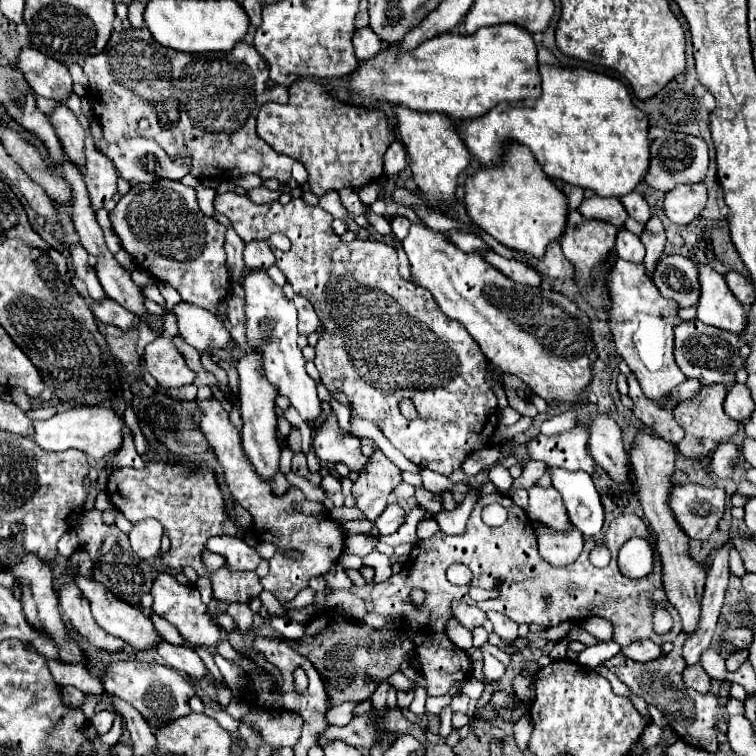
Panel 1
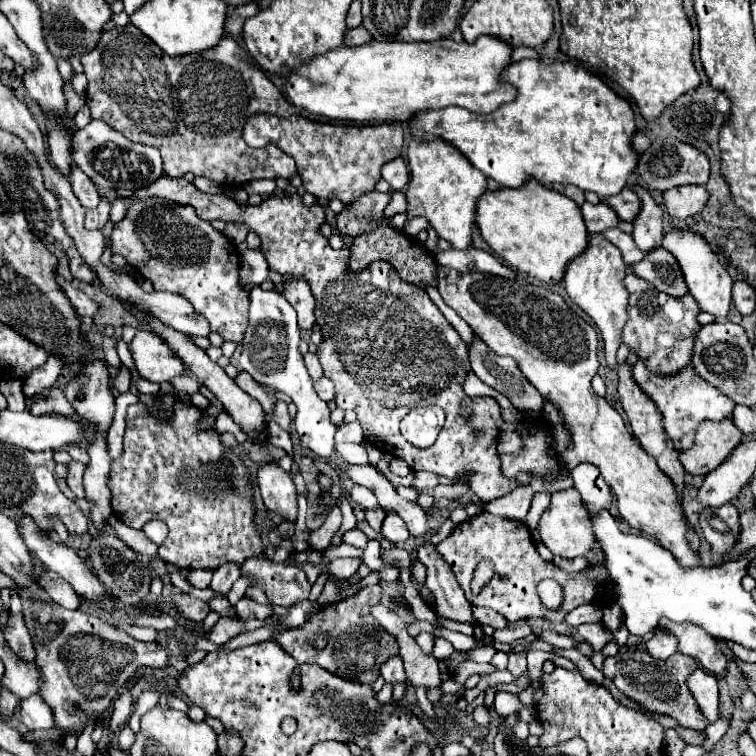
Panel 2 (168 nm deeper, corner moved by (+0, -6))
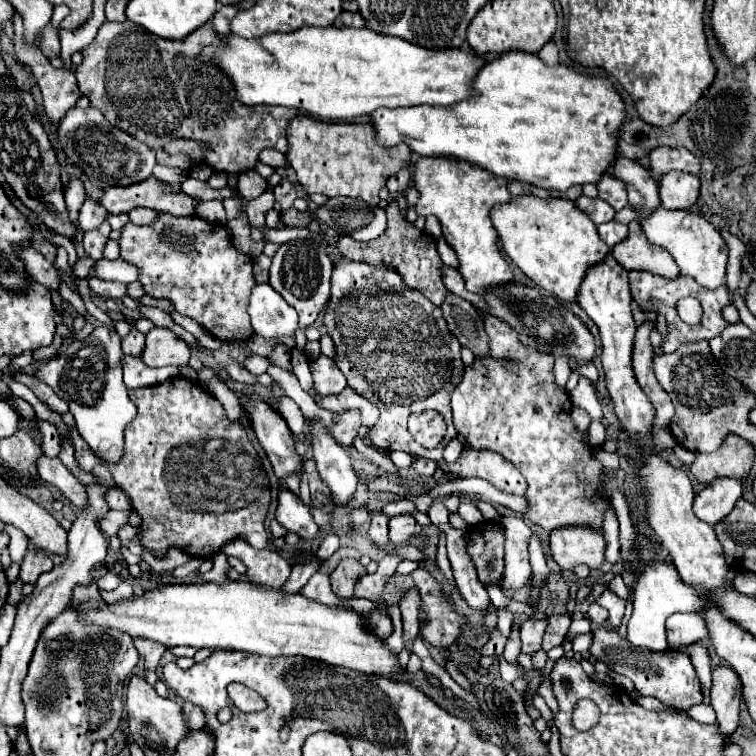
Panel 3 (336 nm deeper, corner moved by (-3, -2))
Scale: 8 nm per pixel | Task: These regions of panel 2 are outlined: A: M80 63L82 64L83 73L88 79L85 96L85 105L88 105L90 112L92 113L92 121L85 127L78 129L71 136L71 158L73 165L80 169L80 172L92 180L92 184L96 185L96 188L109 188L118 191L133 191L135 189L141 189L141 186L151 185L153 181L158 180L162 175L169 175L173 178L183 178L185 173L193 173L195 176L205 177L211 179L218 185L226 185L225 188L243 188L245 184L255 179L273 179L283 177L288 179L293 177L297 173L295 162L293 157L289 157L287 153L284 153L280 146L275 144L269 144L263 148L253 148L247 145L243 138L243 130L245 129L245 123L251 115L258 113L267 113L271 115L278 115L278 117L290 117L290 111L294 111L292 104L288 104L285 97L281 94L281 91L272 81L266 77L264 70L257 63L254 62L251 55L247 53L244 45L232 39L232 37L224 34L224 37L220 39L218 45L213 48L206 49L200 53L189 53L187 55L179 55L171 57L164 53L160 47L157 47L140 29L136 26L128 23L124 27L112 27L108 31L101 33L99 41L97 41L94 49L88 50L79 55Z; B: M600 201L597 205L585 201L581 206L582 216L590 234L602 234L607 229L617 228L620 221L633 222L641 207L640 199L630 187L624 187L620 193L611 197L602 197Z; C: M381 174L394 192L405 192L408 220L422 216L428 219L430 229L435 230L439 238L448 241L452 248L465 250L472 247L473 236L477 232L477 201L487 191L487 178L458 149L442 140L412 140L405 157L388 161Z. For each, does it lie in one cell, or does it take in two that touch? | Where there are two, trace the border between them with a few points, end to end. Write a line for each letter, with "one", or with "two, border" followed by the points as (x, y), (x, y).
A: two, border (92, 119), (100, 118), (131, 140), (153, 146), (160, 153), (162, 169), (165, 173)
B: two, border (601, 202), (610, 207), (621, 220)
C: two, border (405, 156), (408, 181), (404, 190)

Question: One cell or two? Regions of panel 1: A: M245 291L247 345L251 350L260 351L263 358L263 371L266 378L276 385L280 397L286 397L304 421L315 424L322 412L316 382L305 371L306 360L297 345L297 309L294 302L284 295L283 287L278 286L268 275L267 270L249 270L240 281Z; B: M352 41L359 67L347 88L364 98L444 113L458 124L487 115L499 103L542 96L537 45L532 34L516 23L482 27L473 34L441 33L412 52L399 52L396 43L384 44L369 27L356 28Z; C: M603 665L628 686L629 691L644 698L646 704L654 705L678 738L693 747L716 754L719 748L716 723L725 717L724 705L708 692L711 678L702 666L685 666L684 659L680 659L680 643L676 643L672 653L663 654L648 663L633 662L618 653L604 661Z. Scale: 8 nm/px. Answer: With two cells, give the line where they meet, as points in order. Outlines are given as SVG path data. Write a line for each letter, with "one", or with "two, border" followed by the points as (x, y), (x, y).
A: one
B: two, border (385, 44), (372, 58), (359, 64)
C: two, border (685, 666), (681, 673), (683, 683), (693, 690), (703, 693), (708, 692)

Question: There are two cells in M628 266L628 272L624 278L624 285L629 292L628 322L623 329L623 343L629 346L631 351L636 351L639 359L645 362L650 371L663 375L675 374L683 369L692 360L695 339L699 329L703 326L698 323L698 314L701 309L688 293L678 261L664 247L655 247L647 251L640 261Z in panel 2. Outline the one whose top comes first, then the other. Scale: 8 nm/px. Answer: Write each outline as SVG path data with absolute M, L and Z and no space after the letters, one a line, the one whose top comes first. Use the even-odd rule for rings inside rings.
M664 247L647 251L644 258L627 266L629 272L635 273L667 295L683 297L688 291L678 261Z
M629 271L623 283L629 292L628 322L623 329L623 343L637 352L650 371L668 375L683 369L692 360L695 339L703 327L696 319L701 309L692 294L687 292L683 297L672 297Z

